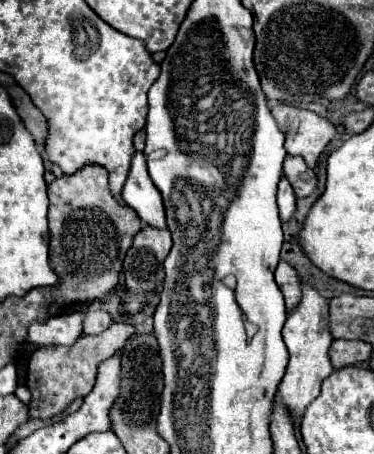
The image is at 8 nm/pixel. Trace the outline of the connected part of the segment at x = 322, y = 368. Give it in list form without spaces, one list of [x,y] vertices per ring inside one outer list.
[[[303,284],[301,304],[287,316],[287,322],[283,328],[283,340],[291,358],[277,392],[281,400],[289,404],[289,412],[293,412],[293,420],[301,420],[305,408],[313,402],[313,398],[319,396],[321,382],[333,372],[333,366],[329,364],[329,354],[327,354],[333,342],[329,332],[329,304],[317,290],[313,290],[307,284]]]

